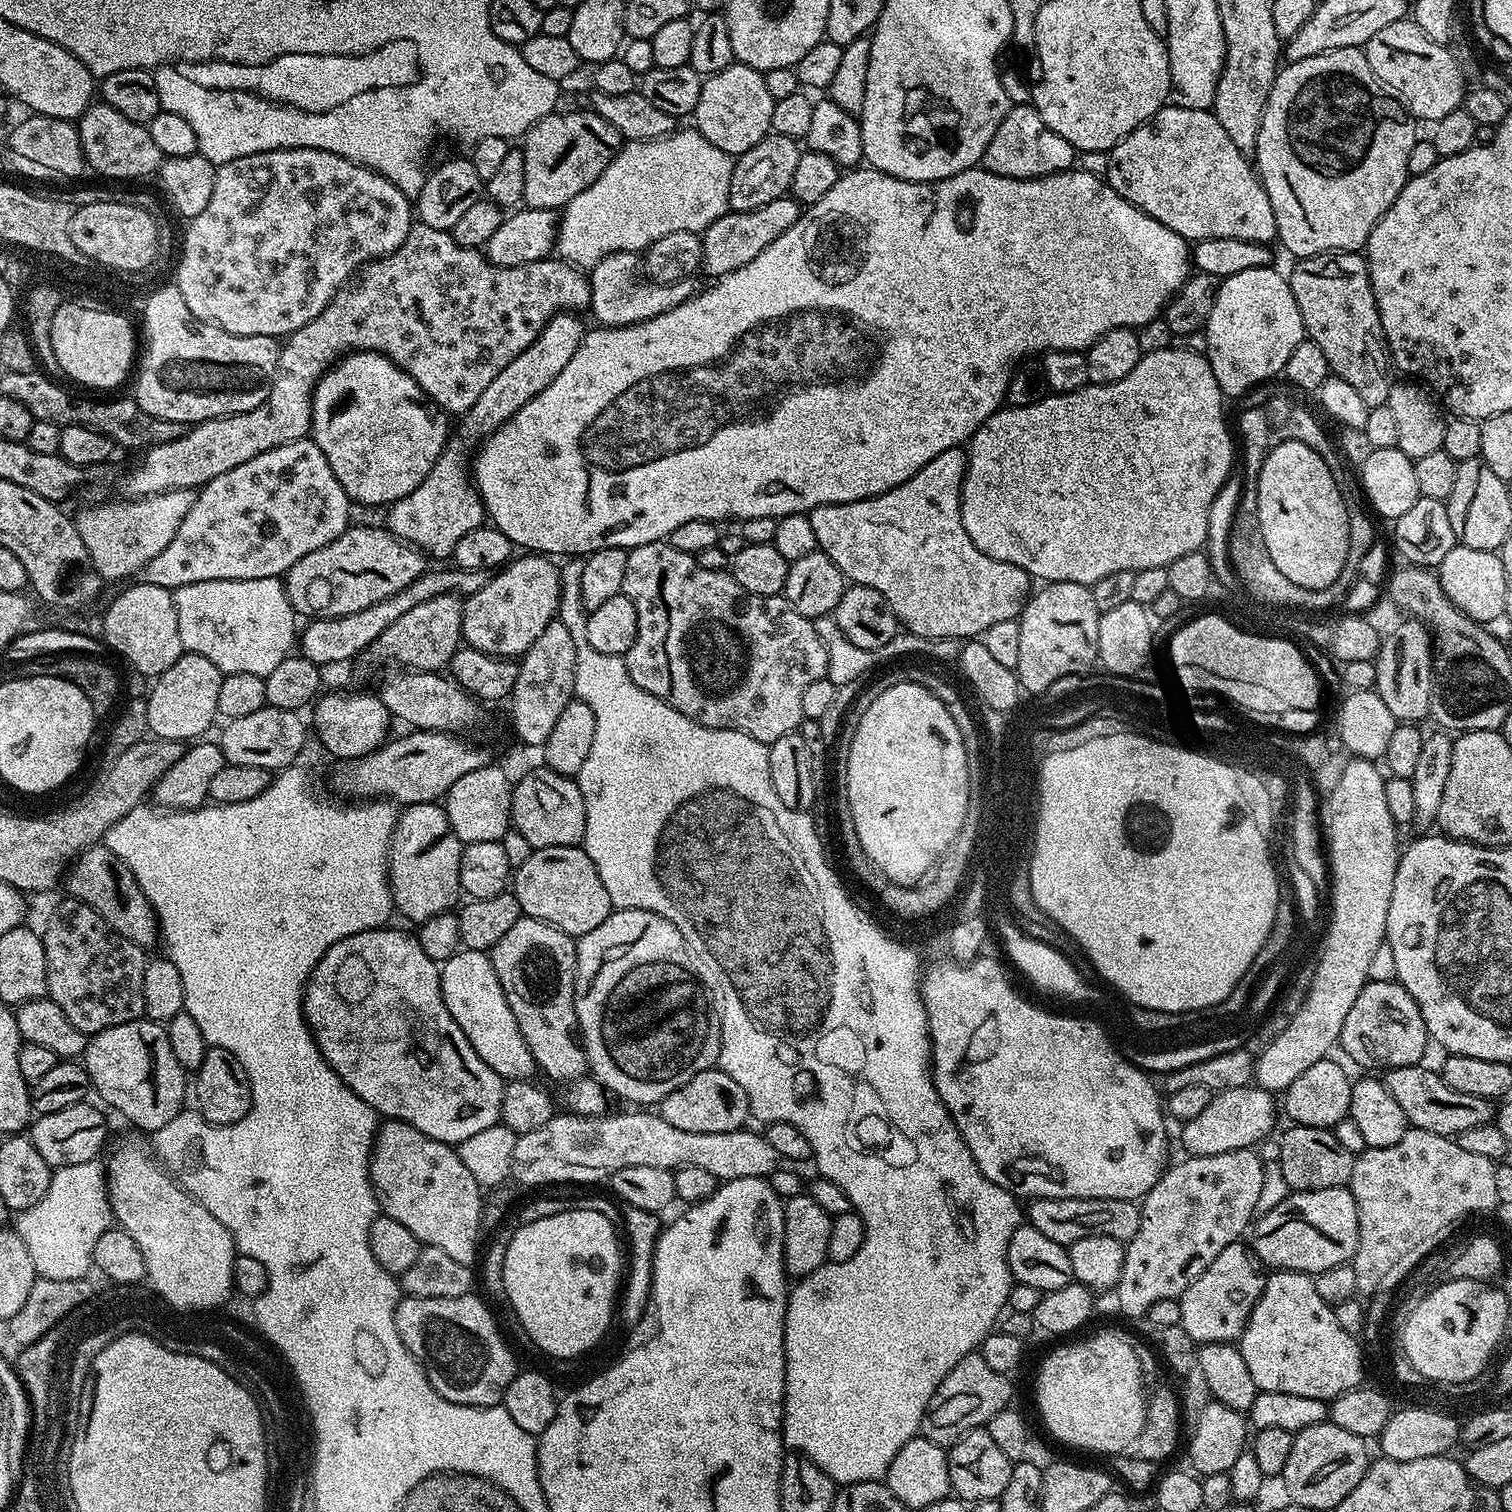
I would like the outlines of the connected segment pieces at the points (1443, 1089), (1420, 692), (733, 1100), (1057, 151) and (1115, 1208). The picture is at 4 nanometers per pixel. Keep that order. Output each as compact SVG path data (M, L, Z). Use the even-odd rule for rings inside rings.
M1420 1064L1389 1068L1382 1079L1390 1098L1402 1106L1409 1125L1430 1130L1439 1136L1455 1136L1462 1130L1474 1130L1474 1126L1493 1123L1494 1104L1486 1098L1474 1098L1474 1094L1458 1094L1445 1086L1439 1071L1424 1068Z
M1416 618L1405 619L1392 636L1385 636L1381 639L1380 650L1374 657L1376 666L1375 691L1386 702L1390 714L1398 722L1420 722L1423 716L1429 715L1428 698L1432 690L1432 638L1423 623Z
M716 1066L694 1074L694 1078L678 1086L678 1090L670 1090L670 1094L660 1100L658 1114L670 1122L670 1126L678 1130L691 1130L693 1134L726 1134L745 1127L749 1123L747 1120L750 1120L746 1090L742 1090L730 1074Z
M1013 103L1008 109L1006 118L994 130L994 138L990 138L990 146L986 146L986 154L982 167L995 176L1014 178L1015 180L1033 180L1049 176L1055 172L1069 171L1077 163L1076 149L1062 138L1062 134L1054 134L1046 122L1042 122L1042 114L1031 103Z
M1038 1198L1027 1205L1026 1220L1034 1226L1034 1230L1046 1234L1046 1238L1054 1238L1054 1242L1065 1246L1087 1236L1105 1236L1127 1242L1134 1238L1134 1234L1138 1234L1140 1204L1137 1201L1122 1198Z

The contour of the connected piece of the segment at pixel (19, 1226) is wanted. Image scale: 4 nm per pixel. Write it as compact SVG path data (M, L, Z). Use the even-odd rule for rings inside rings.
M95 1159L90 1162L78 1162L78 1166L55 1169L50 1178L50 1186L46 1186L46 1194L42 1194L39 1202L34 1202L34 1206L19 1213L15 1219L14 1230L22 1238L30 1254L30 1262L34 1262L37 1277L82 1278L88 1276L93 1267L94 1245L98 1242L98 1238L102 1238L104 1231L113 1227L114 1224L112 1203L108 1201L108 1178L105 1165L99 1159Z

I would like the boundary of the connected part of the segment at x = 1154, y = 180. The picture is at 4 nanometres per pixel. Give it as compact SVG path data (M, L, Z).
M1169 103L1167 106L1158 109L1145 124L1138 126L1130 134L1126 134L1126 138L1122 138L1113 146L1111 152L1108 153L1106 179L1112 189L1123 200L1130 202L1138 210L1150 214L1150 218L1162 222L1162 226L1174 230L1189 242L1205 240L1206 238L1238 238L1242 242L1258 242L1259 244L1271 245L1277 239L1274 210L1270 206L1270 198L1260 182L1260 177L1255 167L1250 163L1249 157L1240 152L1238 146L1234 146L1234 142L1230 142L1230 134L1226 134L1226 130L1222 130L1222 122L1218 122L1216 113L1207 108L1190 110L1189 108L1179 108L1177 104Z

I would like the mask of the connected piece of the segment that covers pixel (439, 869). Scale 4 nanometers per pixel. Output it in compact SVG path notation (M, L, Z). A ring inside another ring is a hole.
M433 802L430 804L409 804L397 815L396 825L392 831L392 842L388 845L388 885L392 888L392 903L395 911L400 912L408 920L416 920L415 922L423 922L442 915L443 912L455 909L457 907L456 899L461 899L462 893L460 891L460 853L462 845L460 840L454 833L448 821L448 815L444 813L443 807L439 803Z

